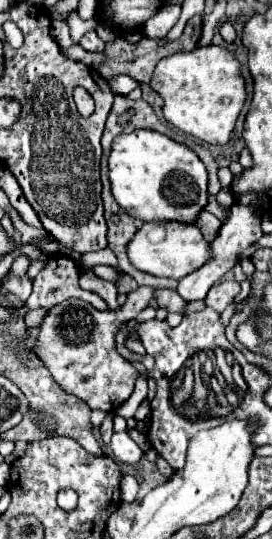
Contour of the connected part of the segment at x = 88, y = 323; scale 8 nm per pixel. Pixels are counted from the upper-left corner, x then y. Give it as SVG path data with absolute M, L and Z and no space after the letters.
M140 286L136 292L128 294L128 300L118 310L96 310L88 302L70 298L54 308L40 324L40 338L38 338L38 356L42 358L44 366L50 370L52 378L64 392L84 400L92 410L114 412L120 404L124 404L132 390L138 372L126 362L114 348L116 332L136 318L152 300L154 288Z

